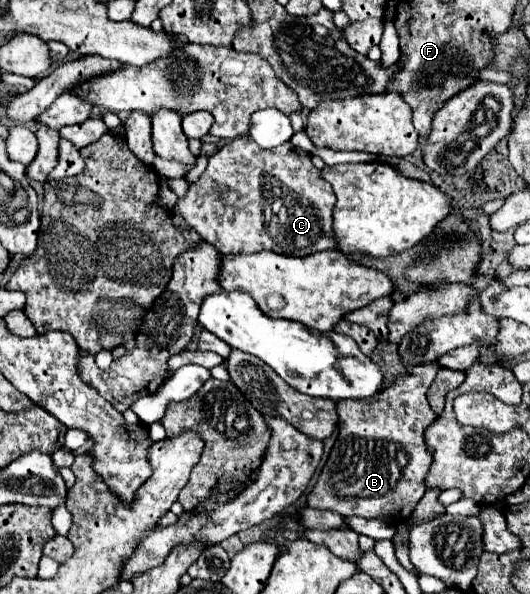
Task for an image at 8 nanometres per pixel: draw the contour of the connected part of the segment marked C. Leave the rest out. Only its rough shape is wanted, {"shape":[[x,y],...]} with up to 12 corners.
{"shape":[[291,141],[209,157],[175,211],[223,255],[335,249],[333,187]]}

